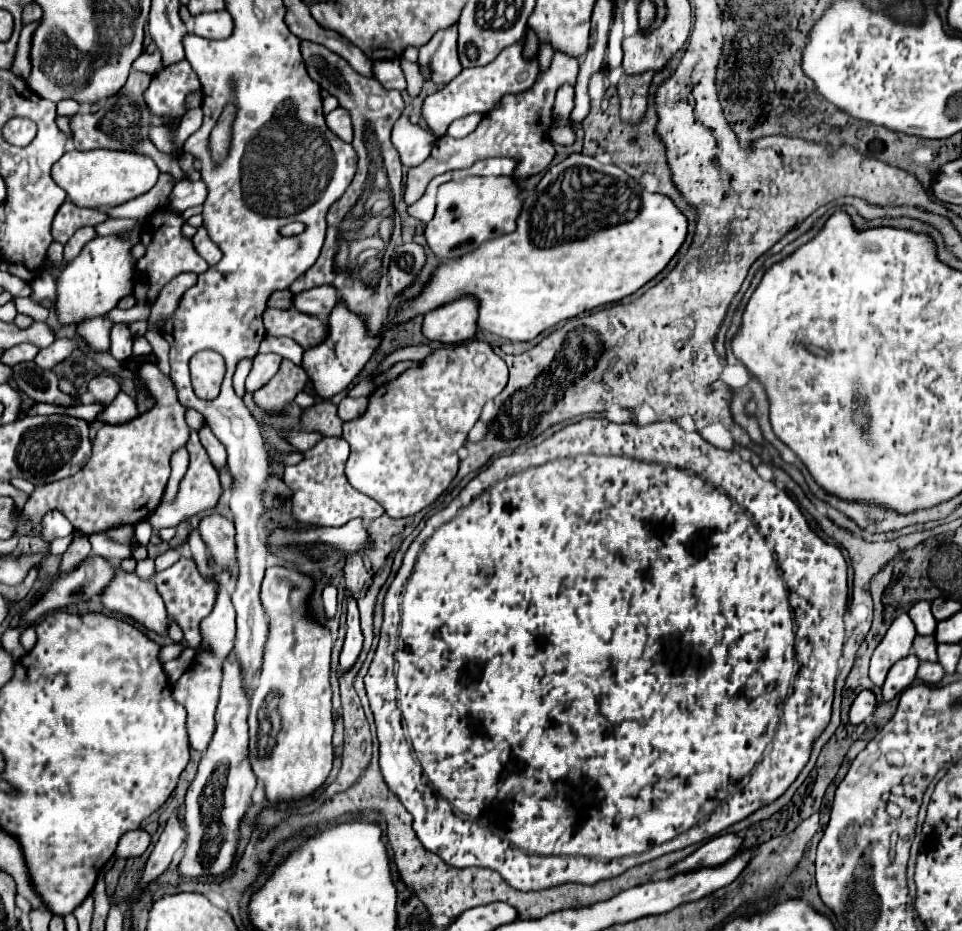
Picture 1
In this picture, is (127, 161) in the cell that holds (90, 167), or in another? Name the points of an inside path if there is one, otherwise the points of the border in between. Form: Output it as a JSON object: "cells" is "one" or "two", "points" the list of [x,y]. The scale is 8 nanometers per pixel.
{"cells":"one","points":[[109,167]]}

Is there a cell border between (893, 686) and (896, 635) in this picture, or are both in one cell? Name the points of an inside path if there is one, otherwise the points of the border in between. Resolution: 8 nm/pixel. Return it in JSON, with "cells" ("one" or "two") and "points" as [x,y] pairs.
{"cells":"two","points":[[881,687],[883,687],[887,674],[893,667],[893,664],[912,653]]}

